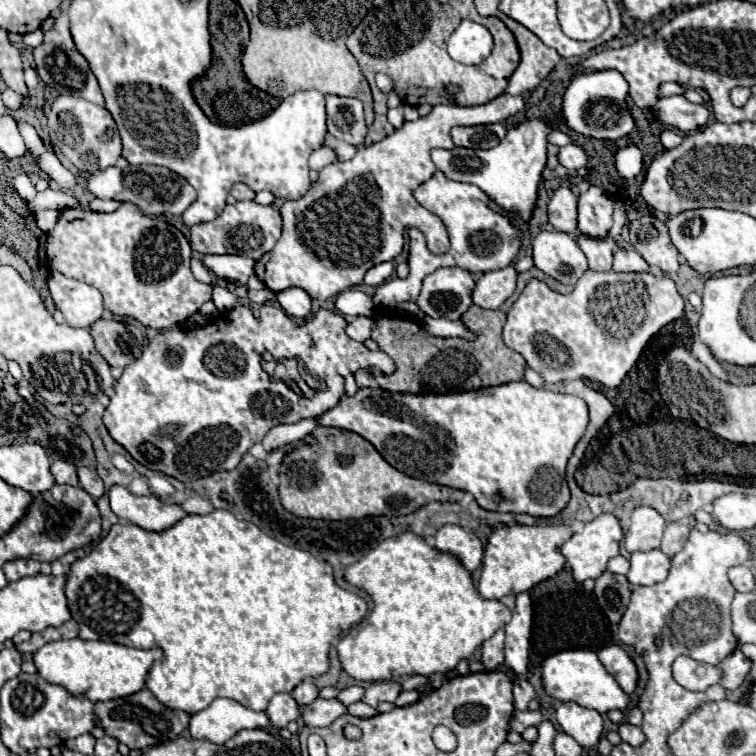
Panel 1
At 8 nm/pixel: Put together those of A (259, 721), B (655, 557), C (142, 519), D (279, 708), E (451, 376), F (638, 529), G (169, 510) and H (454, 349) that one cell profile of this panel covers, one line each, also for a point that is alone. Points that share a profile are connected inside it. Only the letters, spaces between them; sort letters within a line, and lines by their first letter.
A
B
C G
D
E H
F

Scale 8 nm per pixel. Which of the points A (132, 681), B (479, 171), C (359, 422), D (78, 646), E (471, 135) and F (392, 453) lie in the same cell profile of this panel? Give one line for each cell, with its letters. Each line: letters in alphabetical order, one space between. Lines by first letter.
A D
B
C F
E

